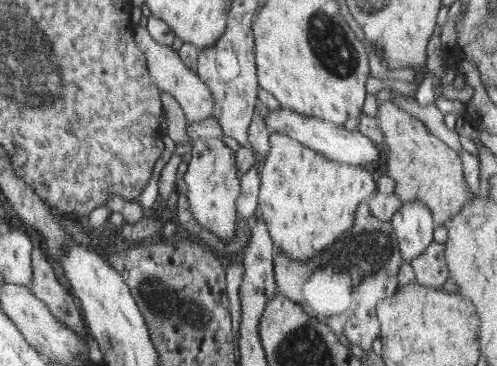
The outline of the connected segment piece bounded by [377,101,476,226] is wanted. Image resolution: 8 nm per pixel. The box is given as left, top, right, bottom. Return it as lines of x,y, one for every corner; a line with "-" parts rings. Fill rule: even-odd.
392,102
378,106
378,117
384,142
382,173
397,181
396,193
403,202
422,202
429,206
438,226
459,214
476,196
466,186
463,162
458,152
450,148
441,138
434,136
424,121

